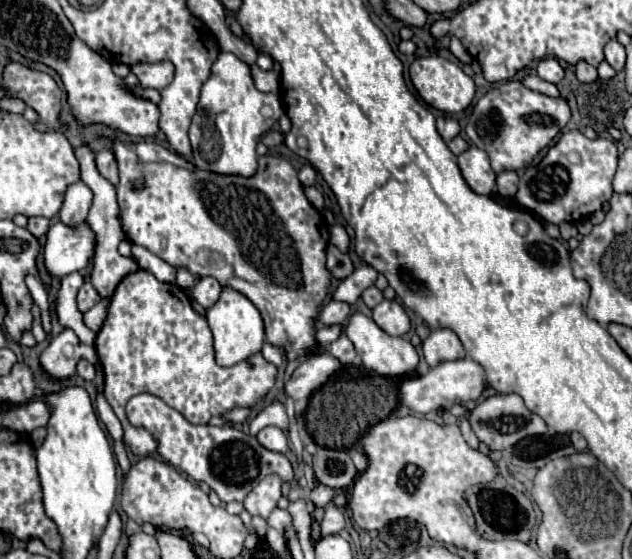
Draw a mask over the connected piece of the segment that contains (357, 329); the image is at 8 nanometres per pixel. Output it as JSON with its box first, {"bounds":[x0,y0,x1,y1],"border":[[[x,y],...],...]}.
{"bounds":[344,311,420,377],"border":[[[360,311],[352,313],[352,317],[344,325],[344,335],[354,343],[356,353],[362,359],[362,365],[368,371],[376,371],[378,375],[388,375],[388,377],[406,375],[406,373],[412,373],[416,369],[418,361],[420,361],[414,345],[408,339],[404,339],[404,337],[392,337],[392,335],[384,333],[370,317],[362,315]]]}

